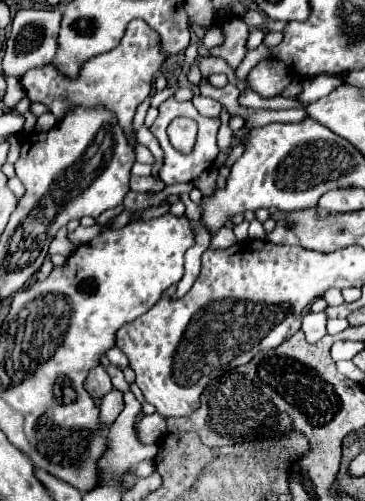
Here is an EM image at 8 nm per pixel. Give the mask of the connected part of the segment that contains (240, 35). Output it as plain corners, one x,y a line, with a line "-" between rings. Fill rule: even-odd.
220,16
218,26
222,30
224,42
216,48
210,48
208,54
222,58
224,62
230,64
232,70
236,70
248,52
246,40
248,40
250,28
246,22
240,20
240,16

